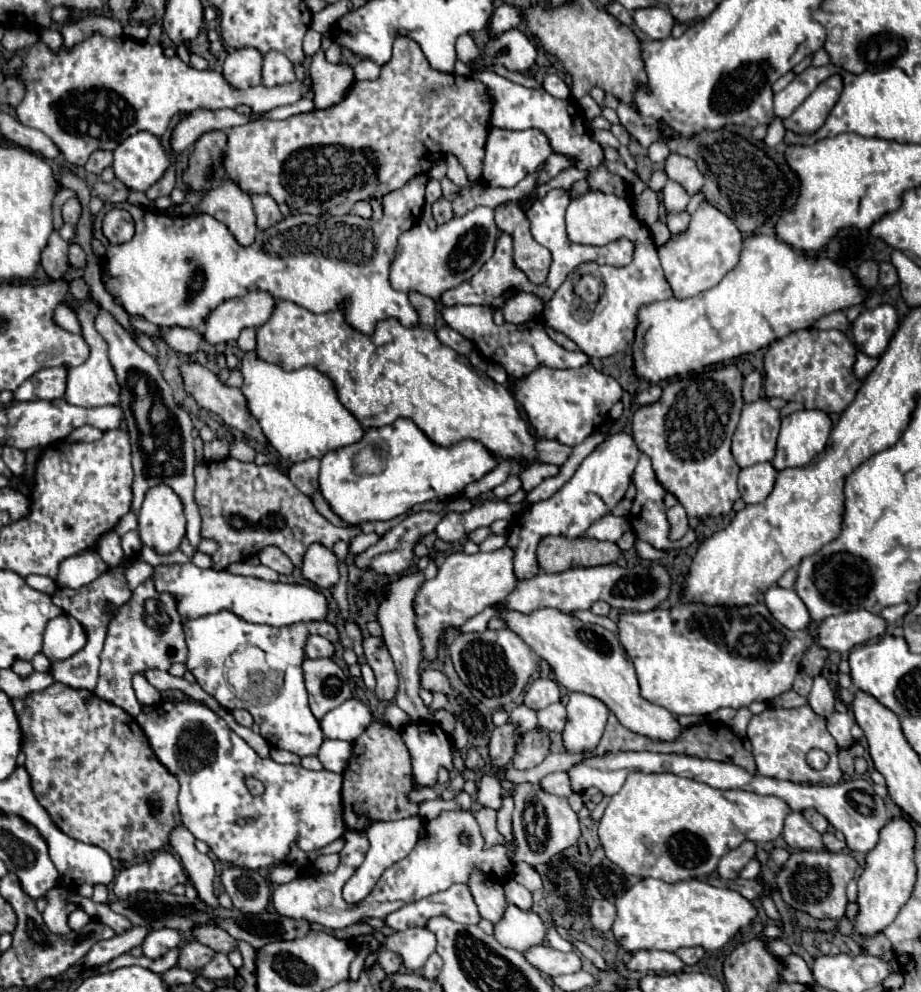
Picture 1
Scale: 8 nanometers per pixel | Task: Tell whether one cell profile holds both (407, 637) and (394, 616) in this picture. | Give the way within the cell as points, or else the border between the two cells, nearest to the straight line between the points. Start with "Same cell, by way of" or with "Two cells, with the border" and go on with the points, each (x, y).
Same cell, by way of (405, 624)

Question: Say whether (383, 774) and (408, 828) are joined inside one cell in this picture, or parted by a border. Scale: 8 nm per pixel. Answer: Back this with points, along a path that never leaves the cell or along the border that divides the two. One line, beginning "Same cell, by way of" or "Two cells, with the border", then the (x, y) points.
Two cells, with the border (365, 832), (374, 822), (419, 817)

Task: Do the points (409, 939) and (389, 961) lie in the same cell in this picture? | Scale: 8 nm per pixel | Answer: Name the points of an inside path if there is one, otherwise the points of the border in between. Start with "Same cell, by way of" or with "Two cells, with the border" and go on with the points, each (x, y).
Two cells, with the border (380, 949), (391, 950), (392, 952), (398, 954), (399, 957), (402, 957), (404, 970)

